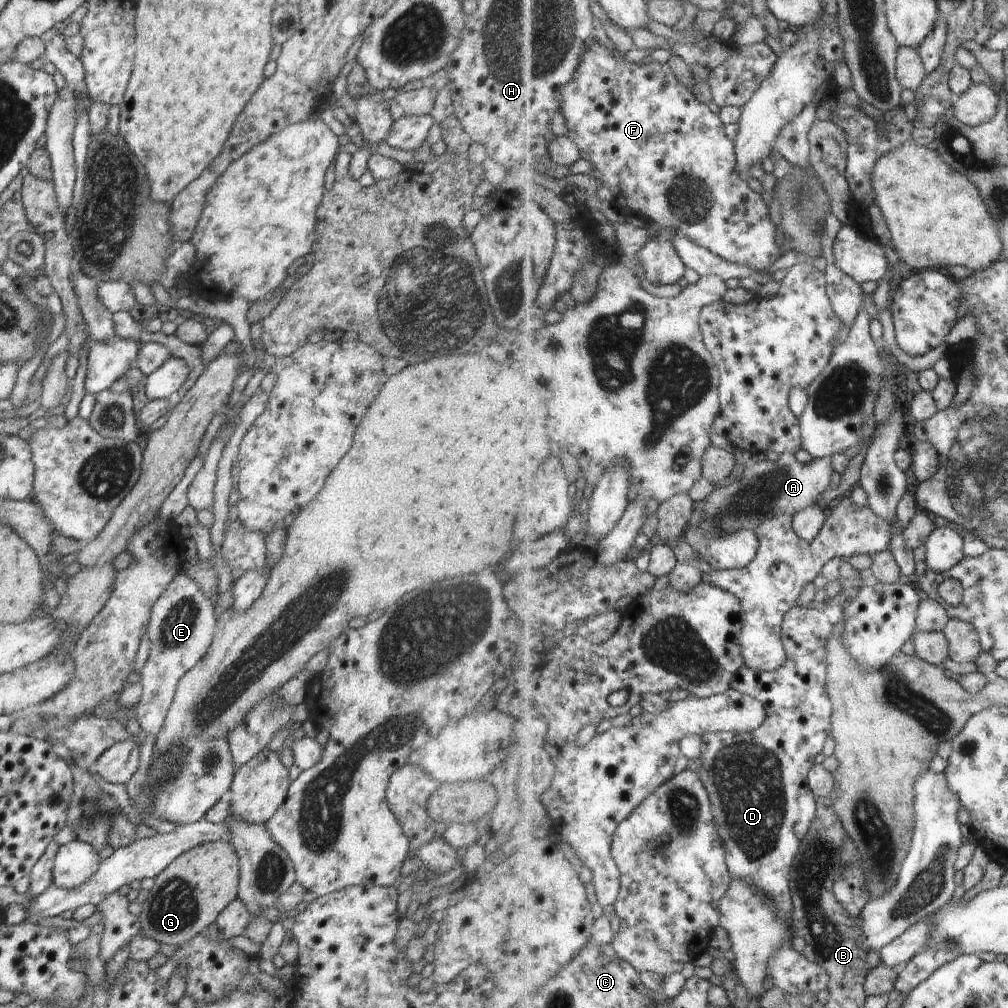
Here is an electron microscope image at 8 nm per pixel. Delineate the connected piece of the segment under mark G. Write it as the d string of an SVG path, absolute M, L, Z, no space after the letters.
M214 841L182 853L155 878L154 886L148 890L149 895L137 916L143 934L159 944L179 946L196 935L213 929L218 915L237 898L239 874L239 858L232 843Z

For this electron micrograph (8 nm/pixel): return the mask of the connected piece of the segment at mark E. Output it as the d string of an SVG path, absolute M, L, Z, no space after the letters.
M177 574L153 604L145 632L151 642L150 654L138 673L143 690L135 705L134 719L144 730L143 734L159 734L180 679L208 652L216 621L214 603L188 575Z

